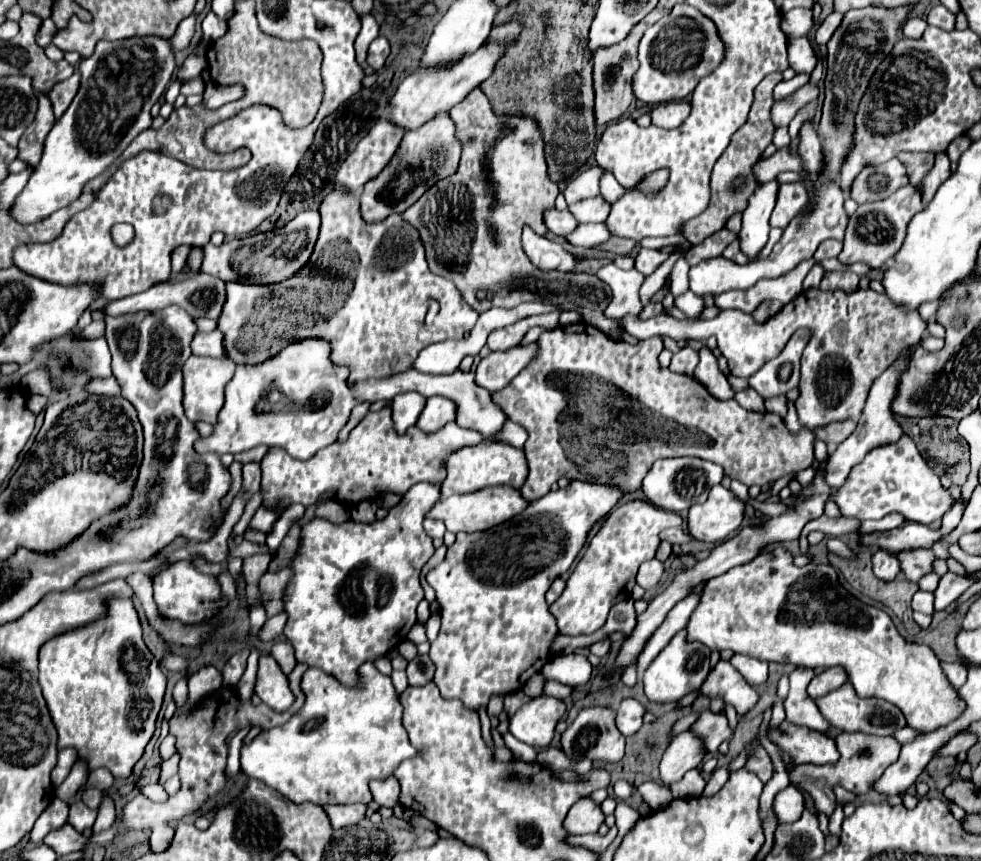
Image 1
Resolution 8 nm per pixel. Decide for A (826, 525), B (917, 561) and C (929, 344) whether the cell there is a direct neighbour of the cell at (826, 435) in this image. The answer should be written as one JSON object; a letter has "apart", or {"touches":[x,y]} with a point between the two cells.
{"A":"apart","B":"apart","C":"apart"}

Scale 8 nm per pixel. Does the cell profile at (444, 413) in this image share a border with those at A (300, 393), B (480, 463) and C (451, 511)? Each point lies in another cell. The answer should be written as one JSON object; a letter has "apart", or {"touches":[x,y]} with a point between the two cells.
{"A":{"touches":[449,399]},"B":"apart","C":"apart"}

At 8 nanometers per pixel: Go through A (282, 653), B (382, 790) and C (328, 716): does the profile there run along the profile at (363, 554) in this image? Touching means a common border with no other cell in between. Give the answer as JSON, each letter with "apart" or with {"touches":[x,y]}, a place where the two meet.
{"A":{"touches":[293,649]},"B":"apart","C":{"touches":[338,679]}}

